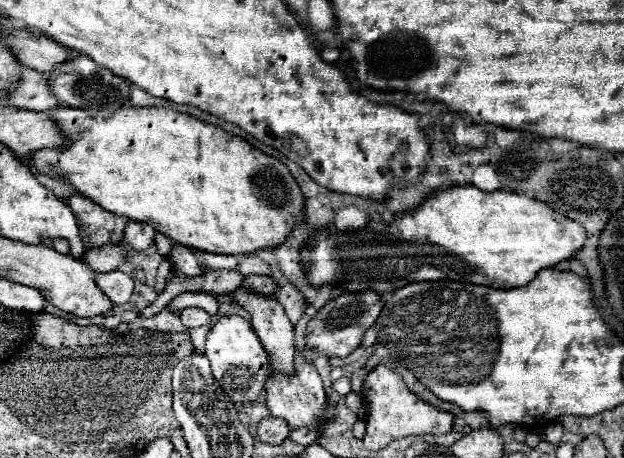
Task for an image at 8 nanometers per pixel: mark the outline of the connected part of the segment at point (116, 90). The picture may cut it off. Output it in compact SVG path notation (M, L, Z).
M78 56L72 62L60 64L58 78L52 76L50 86L52 86L52 92L56 94L56 98L60 100L62 106L104 108L104 110L112 112L112 110L118 110L120 106L124 106L126 102L130 102L130 82L112 74L110 70L104 70L104 74L100 74L98 64L86 56Z

